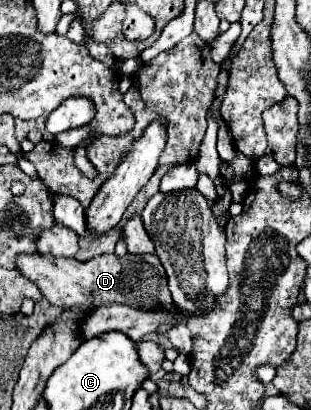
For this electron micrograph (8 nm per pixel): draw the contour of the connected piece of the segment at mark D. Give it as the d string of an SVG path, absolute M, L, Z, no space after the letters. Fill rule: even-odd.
M34 253L34 255L18 255L16 269L20 275L30 279L52 305L62 307L62 309L90 307L90 305L98 307L98 305L108 305L108 303L126 303L126 305L132 305L136 309L156 309L162 305L172 307L172 297L168 291L168 279L166 279L164 267L156 255L132 255L132 253L128 253L124 257L100 255L100 257L94 257L94 259L82 263L82 261L70 259L70 257L54 257L54 255Z

